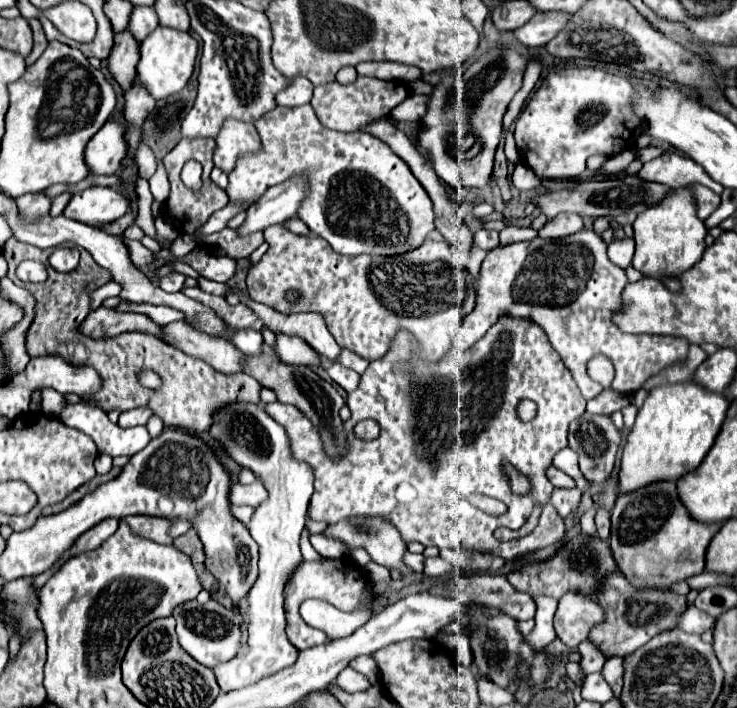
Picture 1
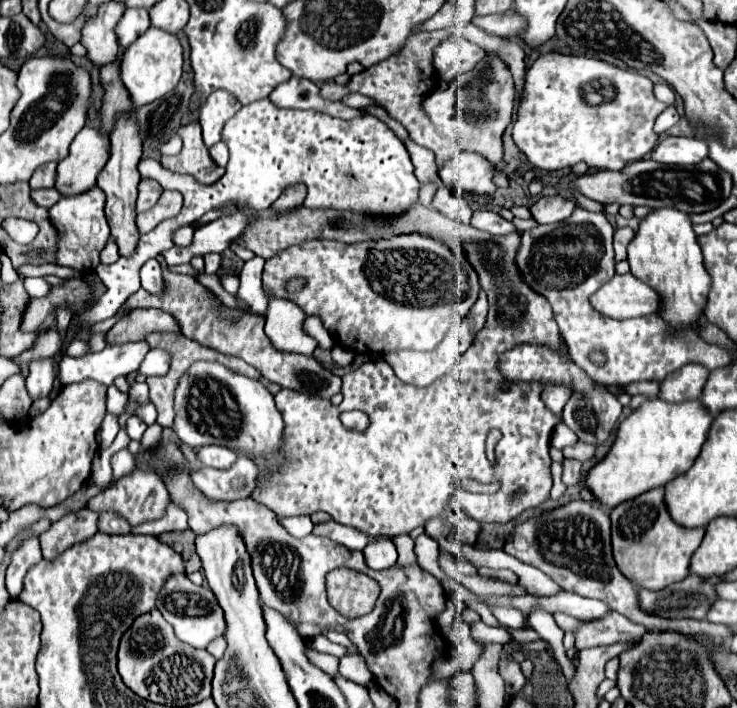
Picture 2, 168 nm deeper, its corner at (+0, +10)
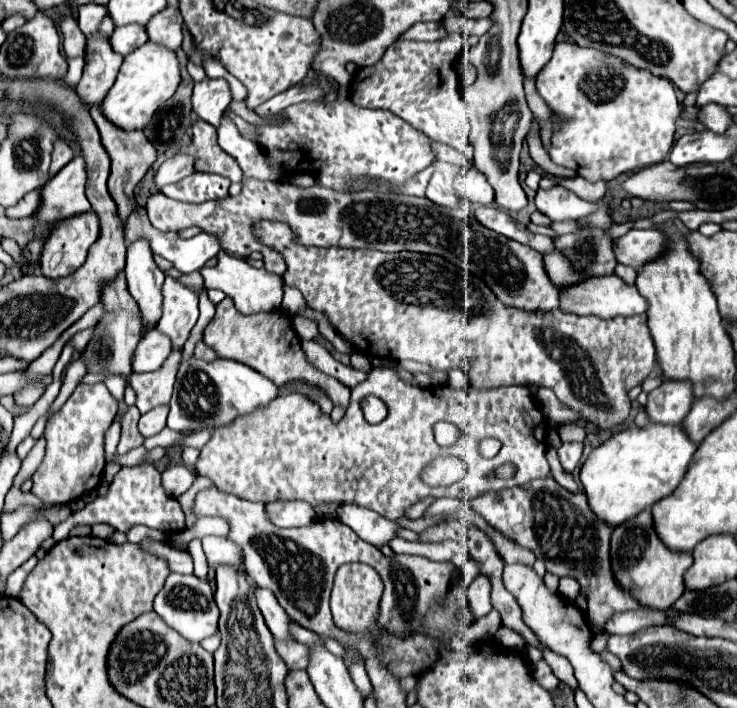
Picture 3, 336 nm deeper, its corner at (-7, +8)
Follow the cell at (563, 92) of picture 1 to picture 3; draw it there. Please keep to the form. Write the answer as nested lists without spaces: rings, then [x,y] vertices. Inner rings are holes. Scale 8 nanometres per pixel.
[[[556,44],[554,56],[536,76],[536,92],[548,104],[552,114],[560,120],[560,128],[552,132],[548,156],[554,164],[572,168],[588,182],[606,180],[632,172],[636,168],[646,168],[666,158],[672,148],[676,118],[680,114],[680,104],[676,100],[674,86],[648,70],[638,70],[616,56],[592,48],[580,48],[576,44]]]

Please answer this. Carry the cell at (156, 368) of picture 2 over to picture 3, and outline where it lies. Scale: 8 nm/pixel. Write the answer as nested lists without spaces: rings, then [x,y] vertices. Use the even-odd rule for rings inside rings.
[[[166,276],[162,284],[162,296],[164,304],[158,330],[170,334],[172,350],[180,350],[198,320],[198,294],[180,280]]]

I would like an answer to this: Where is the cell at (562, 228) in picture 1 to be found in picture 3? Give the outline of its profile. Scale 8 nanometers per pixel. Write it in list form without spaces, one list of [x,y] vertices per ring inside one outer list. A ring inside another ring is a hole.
[[[552,186],[550,190],[538,190],[536,194],[536,208],[546,214],[552,222],[564,220],[578,220],[580,216],[588,216],[594,204],[580,200],[574,192],[566,190],[564,186]]]

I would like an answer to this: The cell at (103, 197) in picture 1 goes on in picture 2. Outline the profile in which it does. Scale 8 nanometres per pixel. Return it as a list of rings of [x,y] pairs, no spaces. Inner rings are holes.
[[[95,186],[83,194],[61,198],[55,206],[49,208],[49,218],[53,226],[57,226],[57,234],[61,234],[57,244],[57,264],[69,266],[75,270],[96,268],[100,264],[100,252],[109,240],[109,224],[103,214],[105,194]]]

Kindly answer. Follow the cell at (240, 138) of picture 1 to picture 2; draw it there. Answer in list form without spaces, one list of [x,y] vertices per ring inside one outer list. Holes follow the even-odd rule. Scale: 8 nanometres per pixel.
[[[215,90],[209,94],[209,98],[205,98],[205,102],[199,106],[199,124],[203,128],[203,140],[207,146],[213,146],[221,140],[223,124],[235,116],[239,108],[241,104],[227,90]]]

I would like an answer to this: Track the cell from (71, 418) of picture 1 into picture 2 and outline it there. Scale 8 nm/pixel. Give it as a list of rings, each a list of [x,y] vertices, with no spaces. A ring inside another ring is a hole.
[[[131,416],[127,420],[127,434],[131,436],[131,440],[141,440],[145,430],[147,430],[147,424],[139,416]]]

